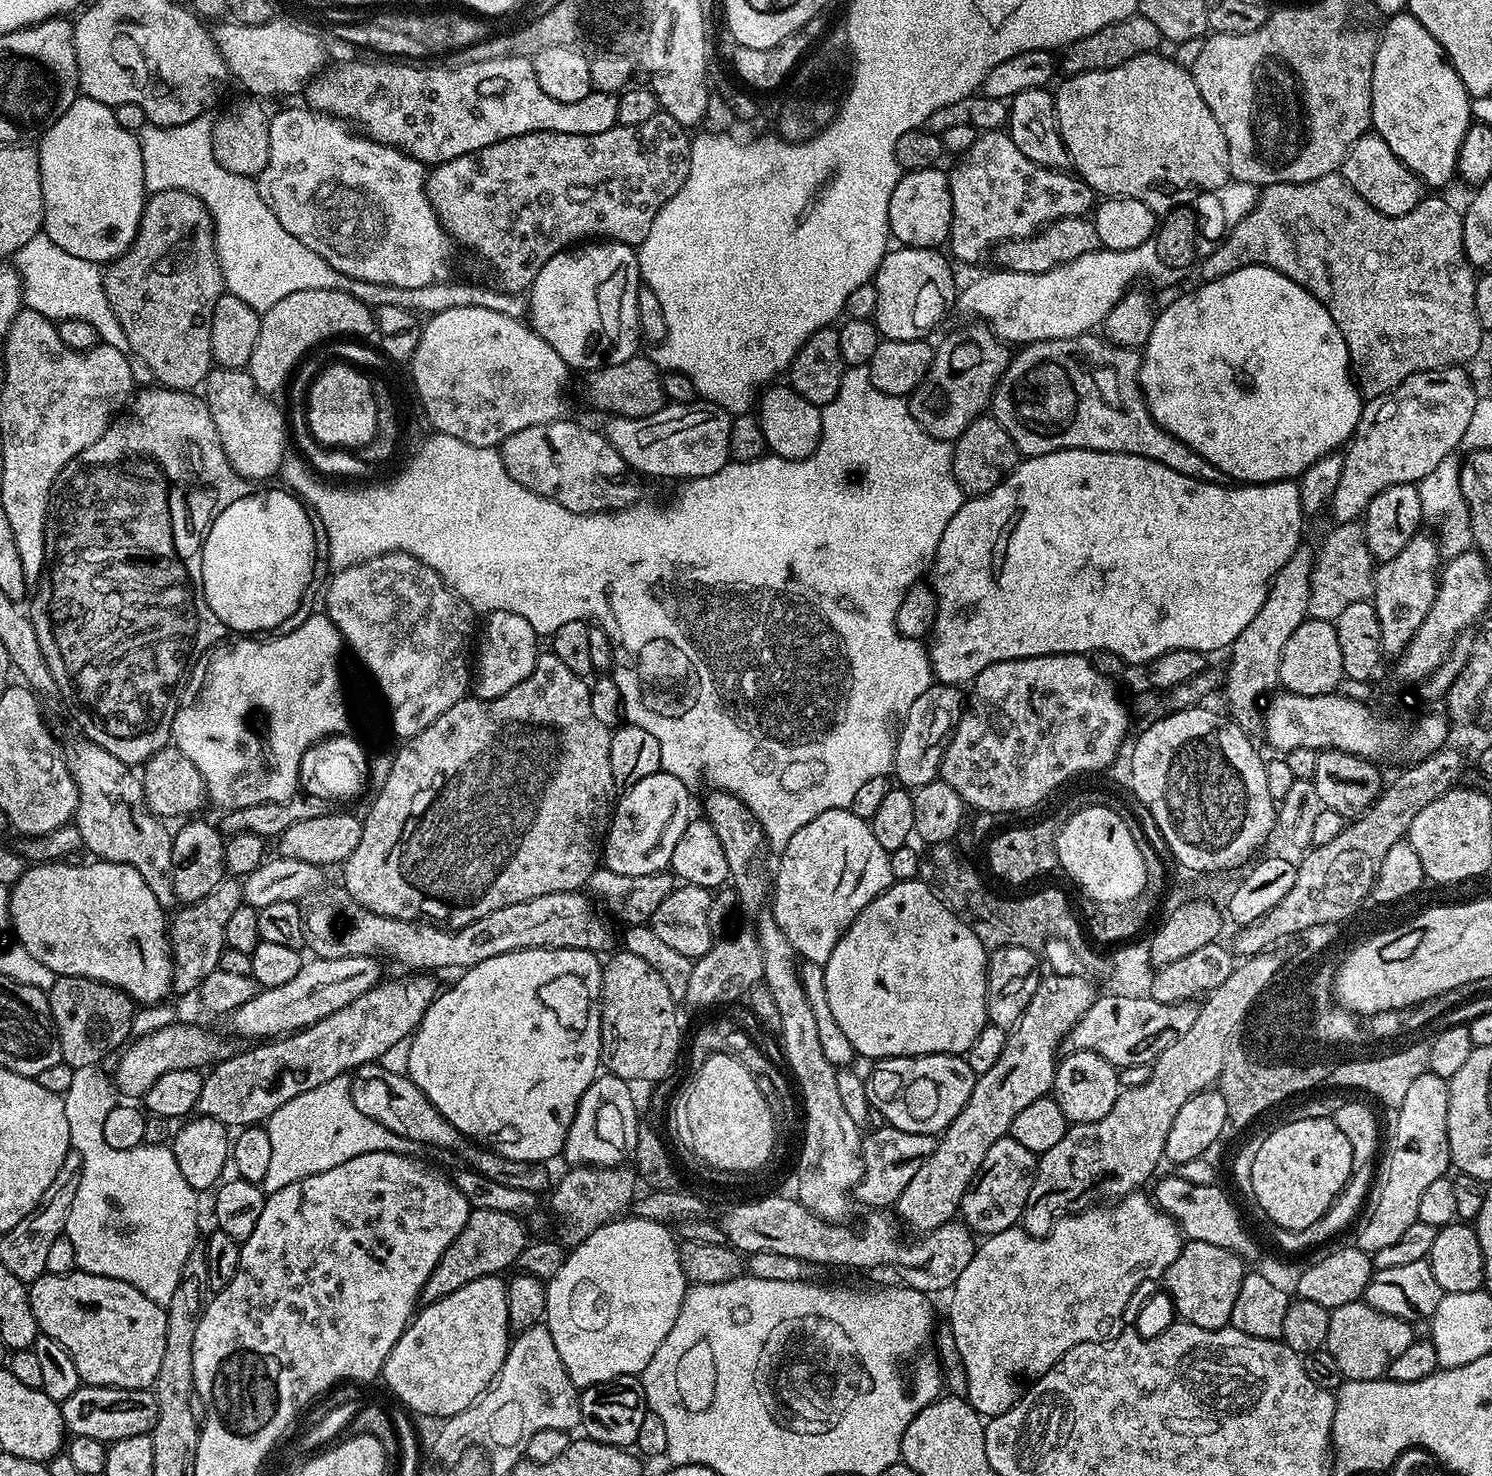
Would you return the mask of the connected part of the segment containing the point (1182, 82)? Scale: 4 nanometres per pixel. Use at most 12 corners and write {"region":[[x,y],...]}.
{"region":[[1157,51],[1068,76],[1075,175],[1151,212],[1228,183],[1226,134]]}

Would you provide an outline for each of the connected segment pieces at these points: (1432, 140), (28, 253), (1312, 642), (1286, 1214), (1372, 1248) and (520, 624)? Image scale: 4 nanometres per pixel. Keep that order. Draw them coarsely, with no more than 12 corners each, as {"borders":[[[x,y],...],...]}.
{"borders":[[[1405,10],[1380,29],[1372,128],[1429,189],[1457,175],[1472,100]],[[43,234],[16,251],[23,307],[131,353],[101,265]],[[1307,618],[1282,650],[1283,691],[1335,693],[1345,679],[1331,620]],[[1330,1118],[1289,1120],[1255,1145],[1250,1196],[1303,1230],[1352,1177]],[[1423,1072],[1394,1112],[1380,1193],[1354,1240],[1371,1254],[1418,1220],[1452,1164],[1448,1081]],[[522,614],[483,617],[474,696],[493,700],[536,668],[538,637]]]}

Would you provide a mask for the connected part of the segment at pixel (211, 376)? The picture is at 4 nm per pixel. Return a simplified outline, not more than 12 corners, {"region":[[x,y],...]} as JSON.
{"region":[[213,367],[202,395],[222,450],[253,482],[290,448],[286,416],[247,370]]}

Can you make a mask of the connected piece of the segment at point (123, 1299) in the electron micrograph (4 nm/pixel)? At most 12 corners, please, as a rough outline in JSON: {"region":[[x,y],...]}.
{"region":[[79,1270],[39,1276],[41,1333],[85,1385],[145,1390],[165,1305]]}

